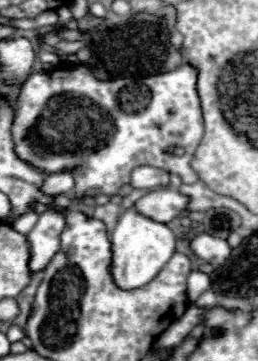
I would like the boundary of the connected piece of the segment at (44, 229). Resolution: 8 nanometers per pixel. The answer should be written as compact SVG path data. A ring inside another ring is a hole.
M48 210L40 214L40 220L28 234L30 240L30 270L42 270L50 258L60 250L60 234L66 228L66 218L62 218L60 210Z

